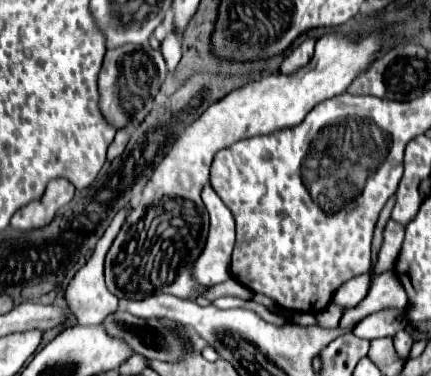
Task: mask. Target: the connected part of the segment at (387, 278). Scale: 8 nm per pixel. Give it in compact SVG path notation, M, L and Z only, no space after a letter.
M375 267L371 271L373 283L371 291L363 301L359 301L357 307L347 309L339 321L339 329L351 329L357 325L361 319L383 311L383 309L403 309L407 305L407 295L403 291L403 285L399 283L397 275L393 271L383 271L375 273Z

